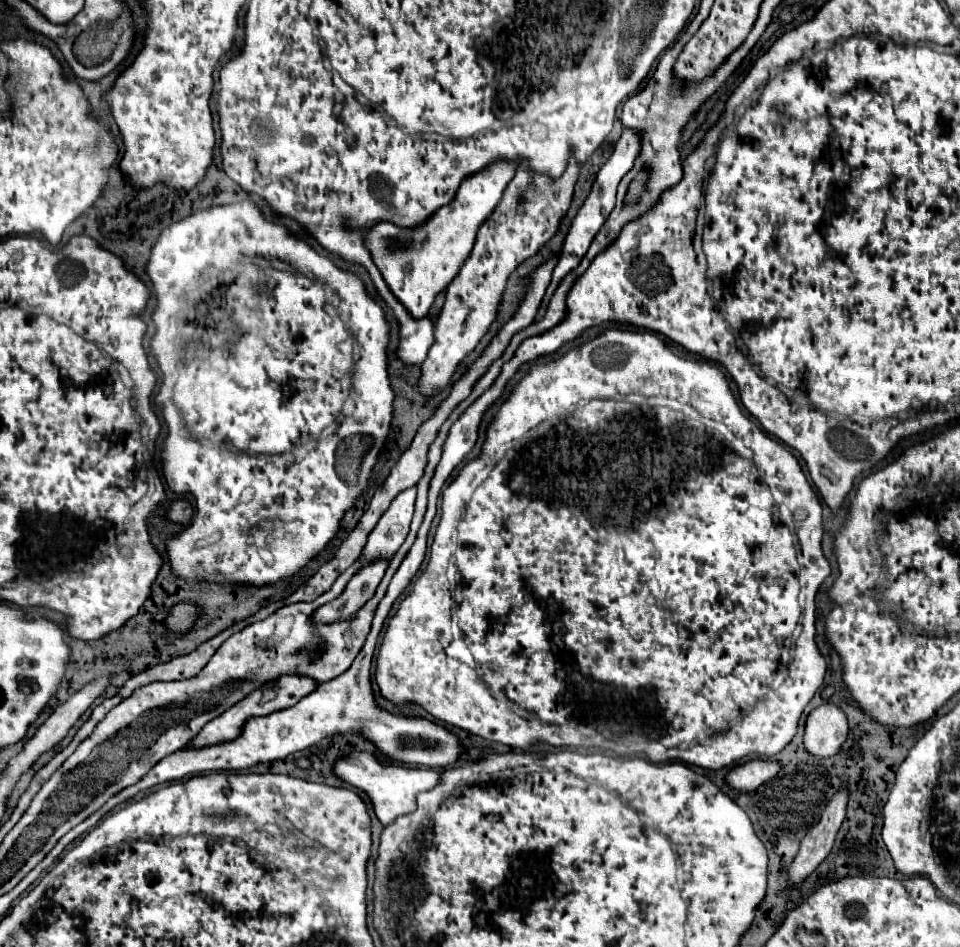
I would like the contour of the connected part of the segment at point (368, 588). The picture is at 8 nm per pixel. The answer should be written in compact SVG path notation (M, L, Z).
M375 560L361 566L339 598L331 600L315 612L315 622L339 622L341 618L355 614L355 610L359 610L375 594L375 588L383 578L385 568L387 560Z

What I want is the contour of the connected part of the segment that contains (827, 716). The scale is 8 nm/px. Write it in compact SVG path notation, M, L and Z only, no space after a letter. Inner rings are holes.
M819 706L807 716L805 748L815 756L837 754L847 738L847 718L837 706Z

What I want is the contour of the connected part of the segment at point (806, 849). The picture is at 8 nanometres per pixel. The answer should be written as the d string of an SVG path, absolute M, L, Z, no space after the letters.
M843 784L831 798L831 802L825 806L821 820L805 834L801 840L801 850L791 864L789 870L789 880L791 884L801 884L831 852L835 834L845 820L845 808L847 808L847 786Z

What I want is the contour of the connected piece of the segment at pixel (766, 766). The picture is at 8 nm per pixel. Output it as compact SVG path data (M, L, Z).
M757 758L757 760L751 760L751 762L747 762L747 764L731 770L729 776L727 776L727 782L729 782L729 786L735 788L735 790L751 792L751 790L755 790L757 786L761 786L763 782L771 780L777 772L779 772L777 764L775 764L775 768L773 768L773 762Z

